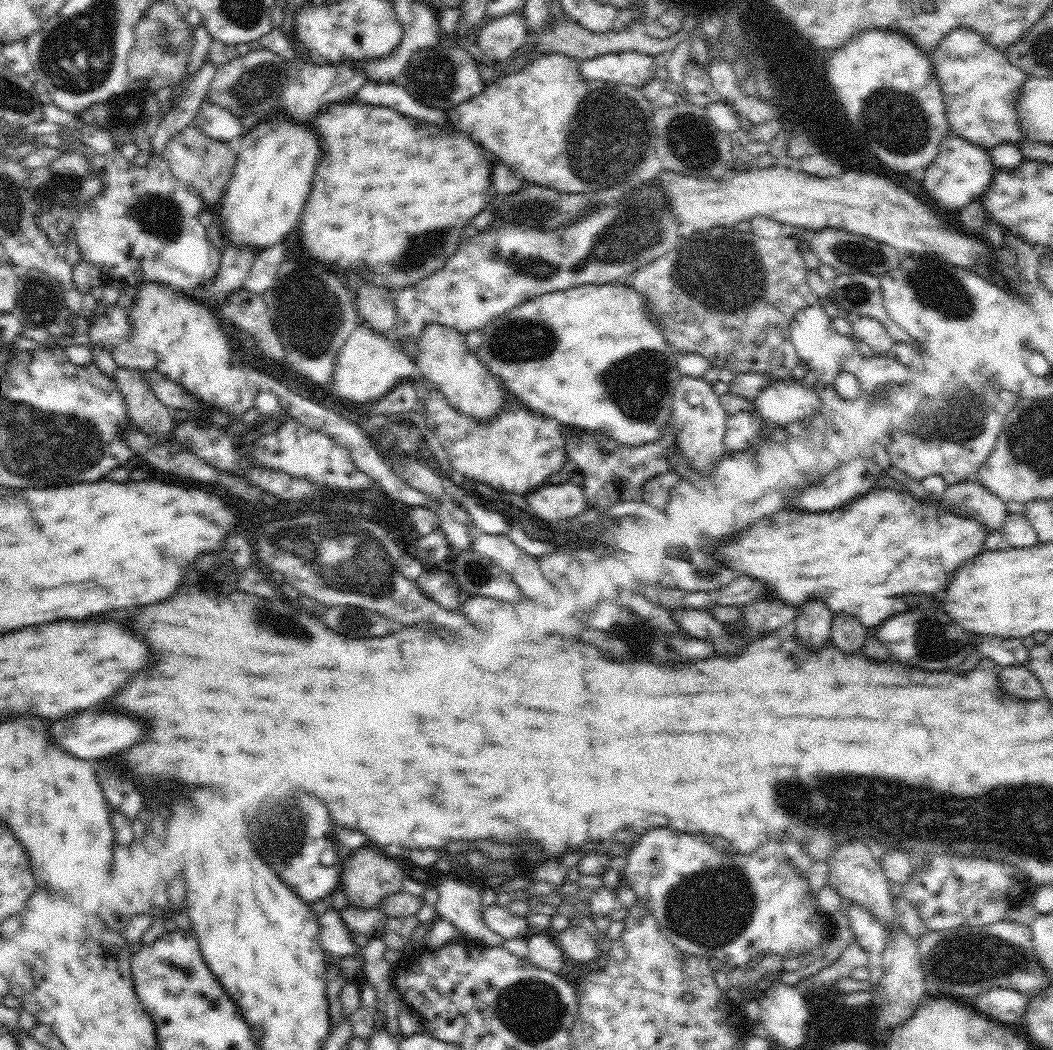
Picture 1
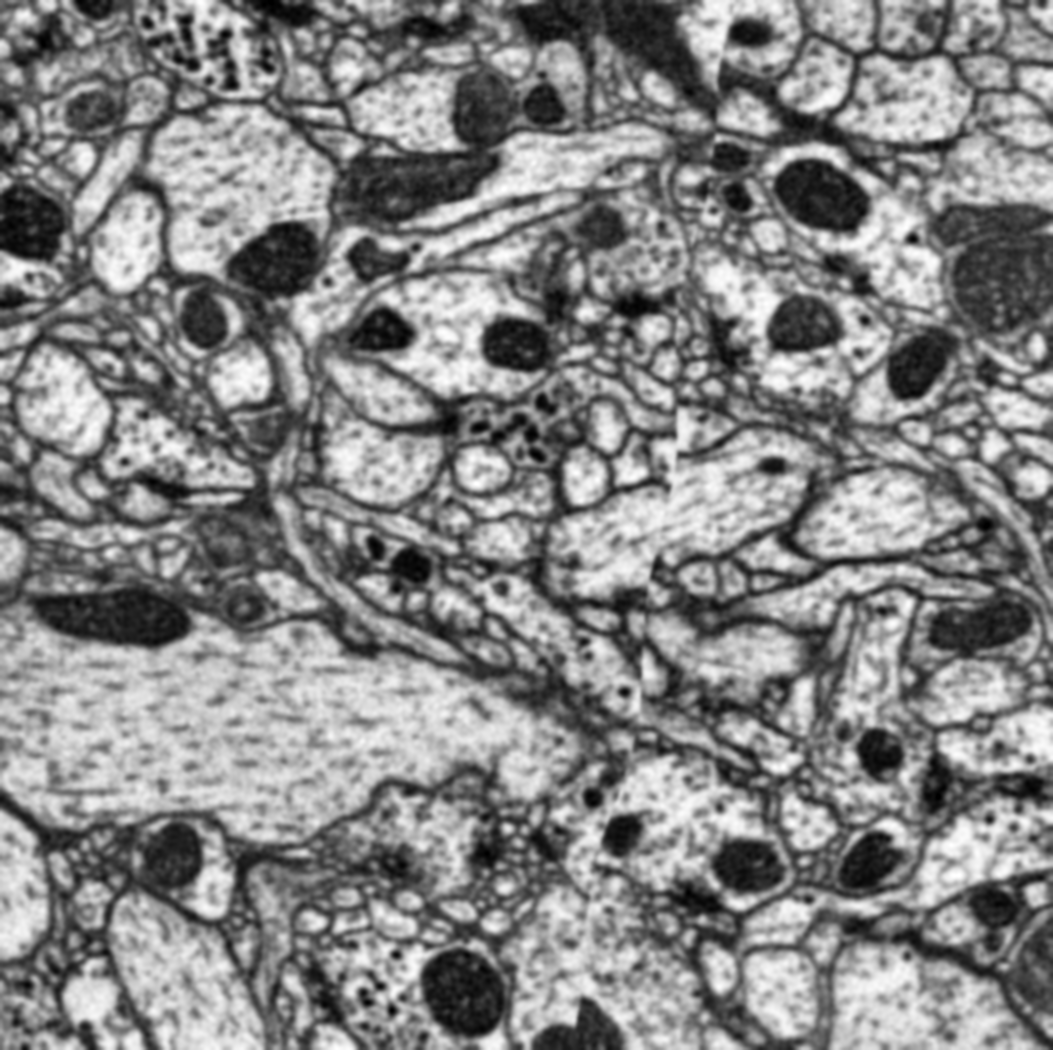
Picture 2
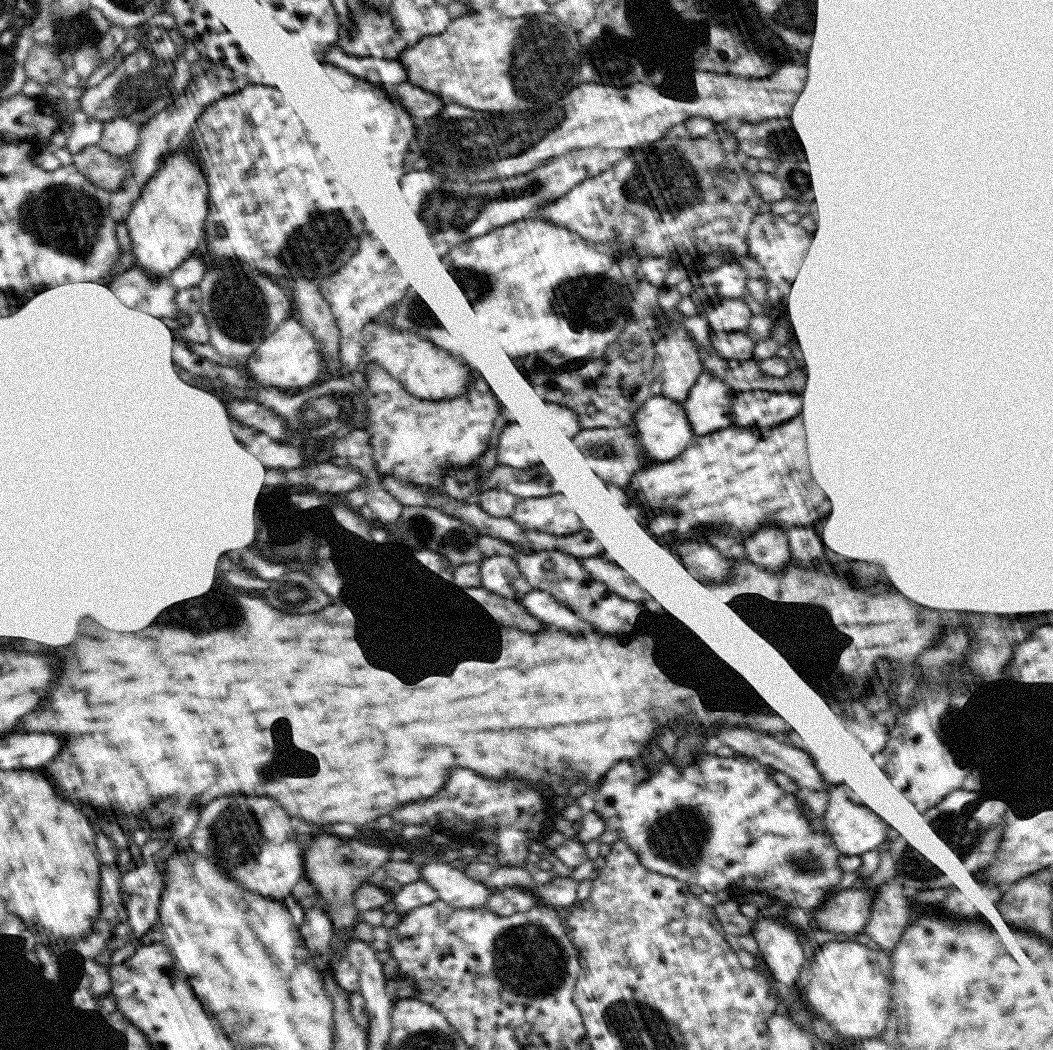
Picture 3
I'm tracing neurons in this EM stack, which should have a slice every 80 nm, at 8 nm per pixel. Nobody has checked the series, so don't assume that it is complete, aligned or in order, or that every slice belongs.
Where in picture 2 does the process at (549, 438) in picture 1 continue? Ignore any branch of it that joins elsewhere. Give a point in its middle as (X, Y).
(383, 468)

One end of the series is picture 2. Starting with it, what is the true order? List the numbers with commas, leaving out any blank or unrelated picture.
2, 3, 1

